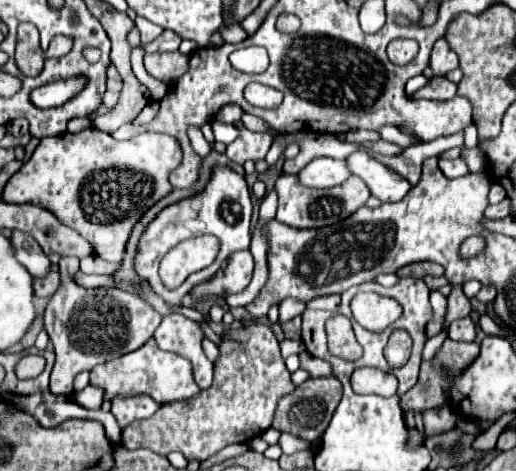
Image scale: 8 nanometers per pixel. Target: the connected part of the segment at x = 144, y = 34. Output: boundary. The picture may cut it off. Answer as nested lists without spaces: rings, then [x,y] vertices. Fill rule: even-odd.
[[[139,16],[135,18],[135,26],[137,26],[139,32],[141,32],[141,46],[137,46],[139,52],[145,52],[143,46],[149,44],[149,42],[153,42],[153,40],[163,32],[163,28],[159,28],[159,26],[155,26],[155,24],[151,24],[149,20],[143,20],[143,18],[139,18]]]

